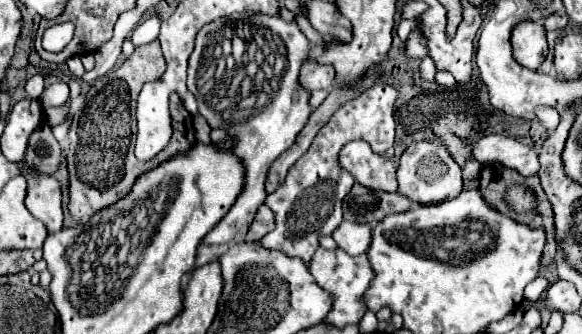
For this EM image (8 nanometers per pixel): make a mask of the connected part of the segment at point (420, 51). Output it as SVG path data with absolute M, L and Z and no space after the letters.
M419 26L411 32L409 40L405 42L405 48L407 48L405 54L407 54L409 58L417 58L417 60L421 60L421 58L427 56L427 38L423 36L423 32L421 32Z

